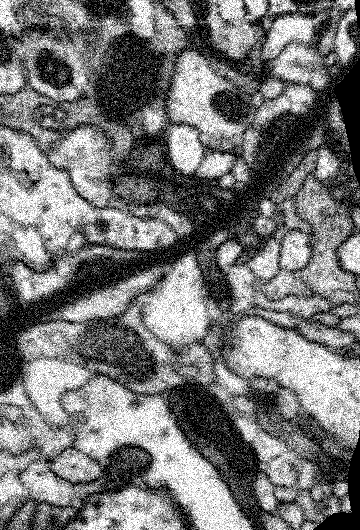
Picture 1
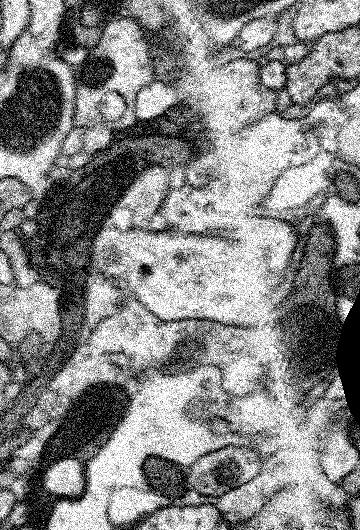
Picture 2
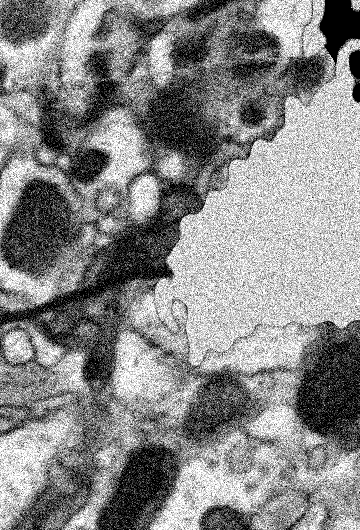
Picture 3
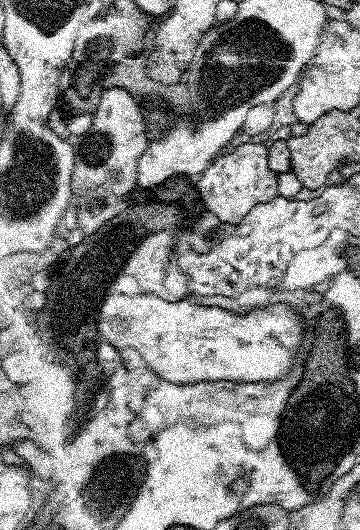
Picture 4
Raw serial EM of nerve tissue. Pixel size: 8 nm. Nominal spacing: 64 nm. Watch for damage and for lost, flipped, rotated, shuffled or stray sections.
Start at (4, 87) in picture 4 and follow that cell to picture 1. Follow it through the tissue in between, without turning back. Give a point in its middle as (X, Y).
(297, 63)

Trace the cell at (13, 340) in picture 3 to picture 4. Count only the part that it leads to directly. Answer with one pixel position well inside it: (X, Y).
(24, 371)

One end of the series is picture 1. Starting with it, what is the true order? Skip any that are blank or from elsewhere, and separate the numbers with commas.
1, 3, 2, 4

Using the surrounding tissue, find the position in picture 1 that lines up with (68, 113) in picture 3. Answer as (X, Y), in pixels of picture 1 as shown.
(244, 49)

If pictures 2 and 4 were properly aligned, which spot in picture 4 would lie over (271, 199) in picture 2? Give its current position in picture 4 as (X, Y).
(286, 282)

